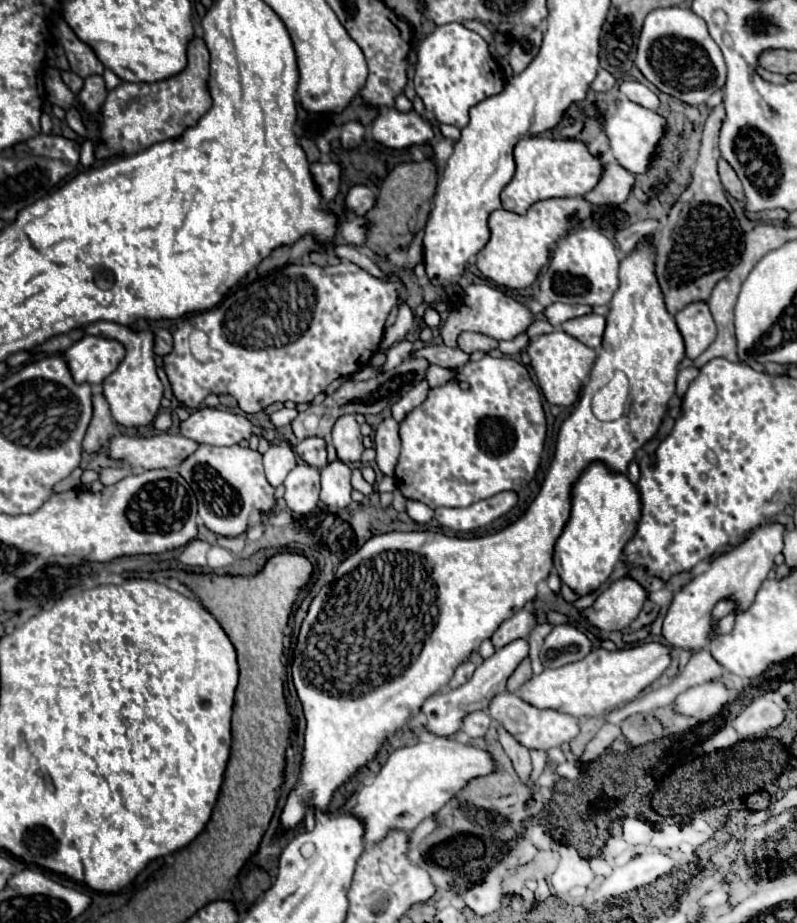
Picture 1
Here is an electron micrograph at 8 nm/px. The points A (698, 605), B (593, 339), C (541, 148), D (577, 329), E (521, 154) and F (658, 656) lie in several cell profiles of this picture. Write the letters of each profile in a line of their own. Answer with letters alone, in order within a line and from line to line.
A
B D
C E
F

